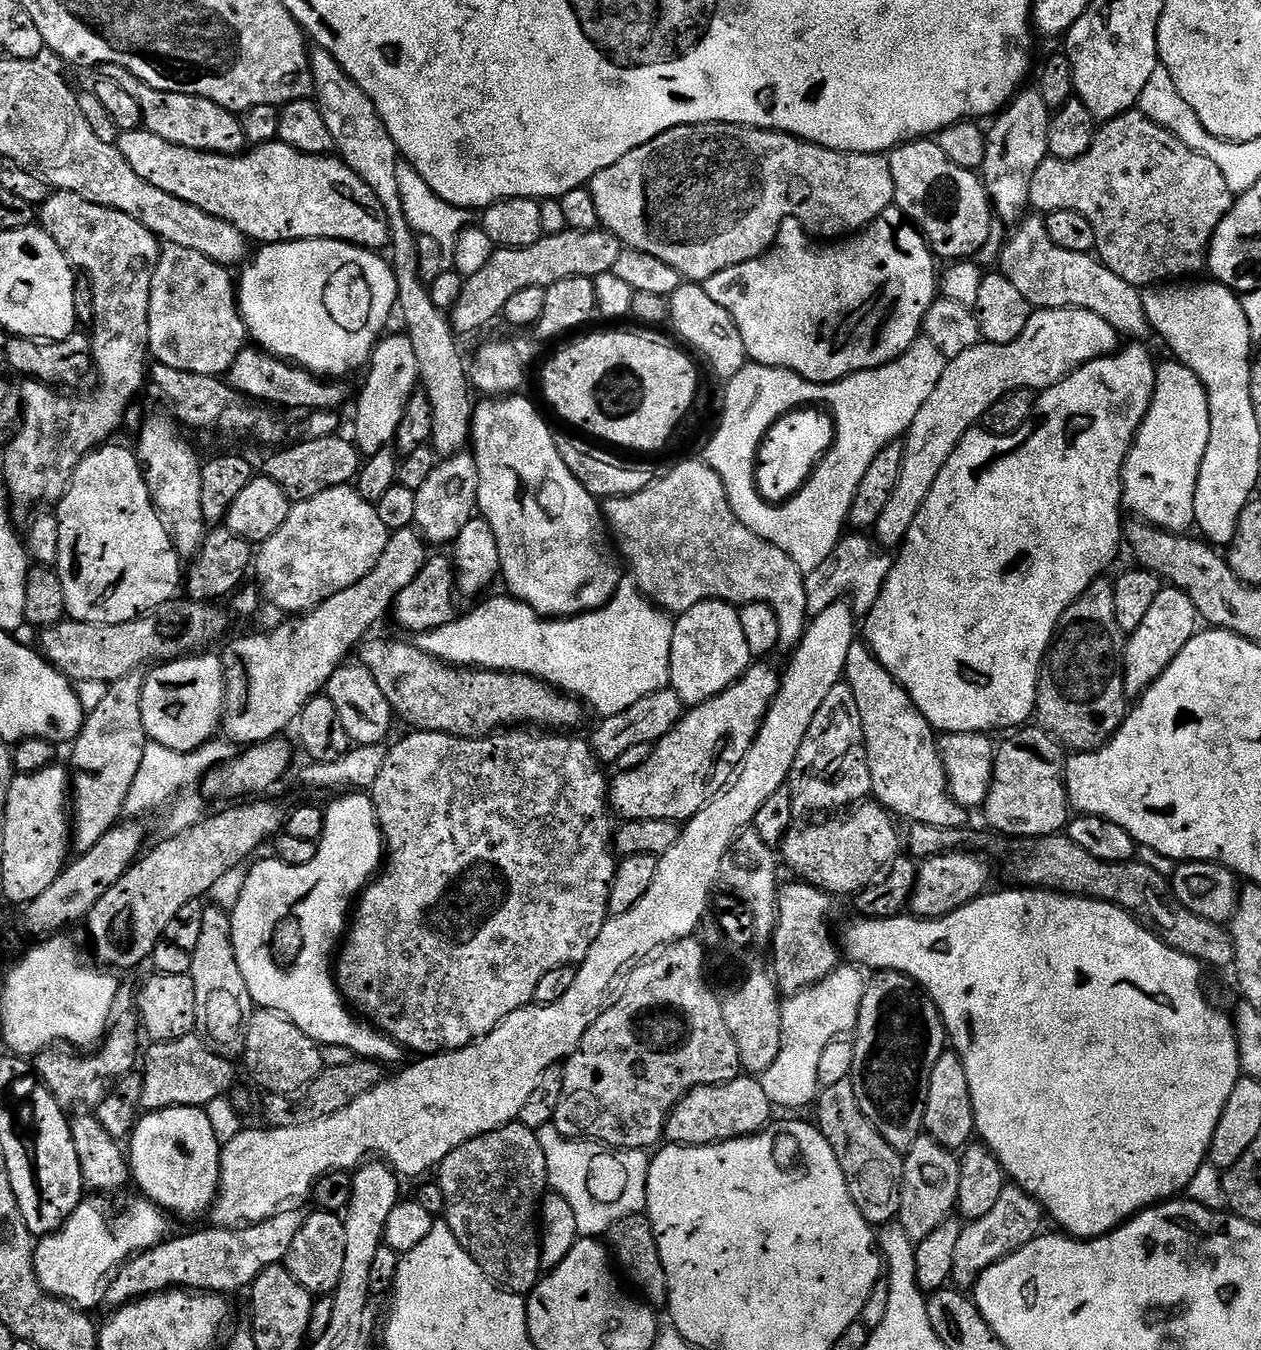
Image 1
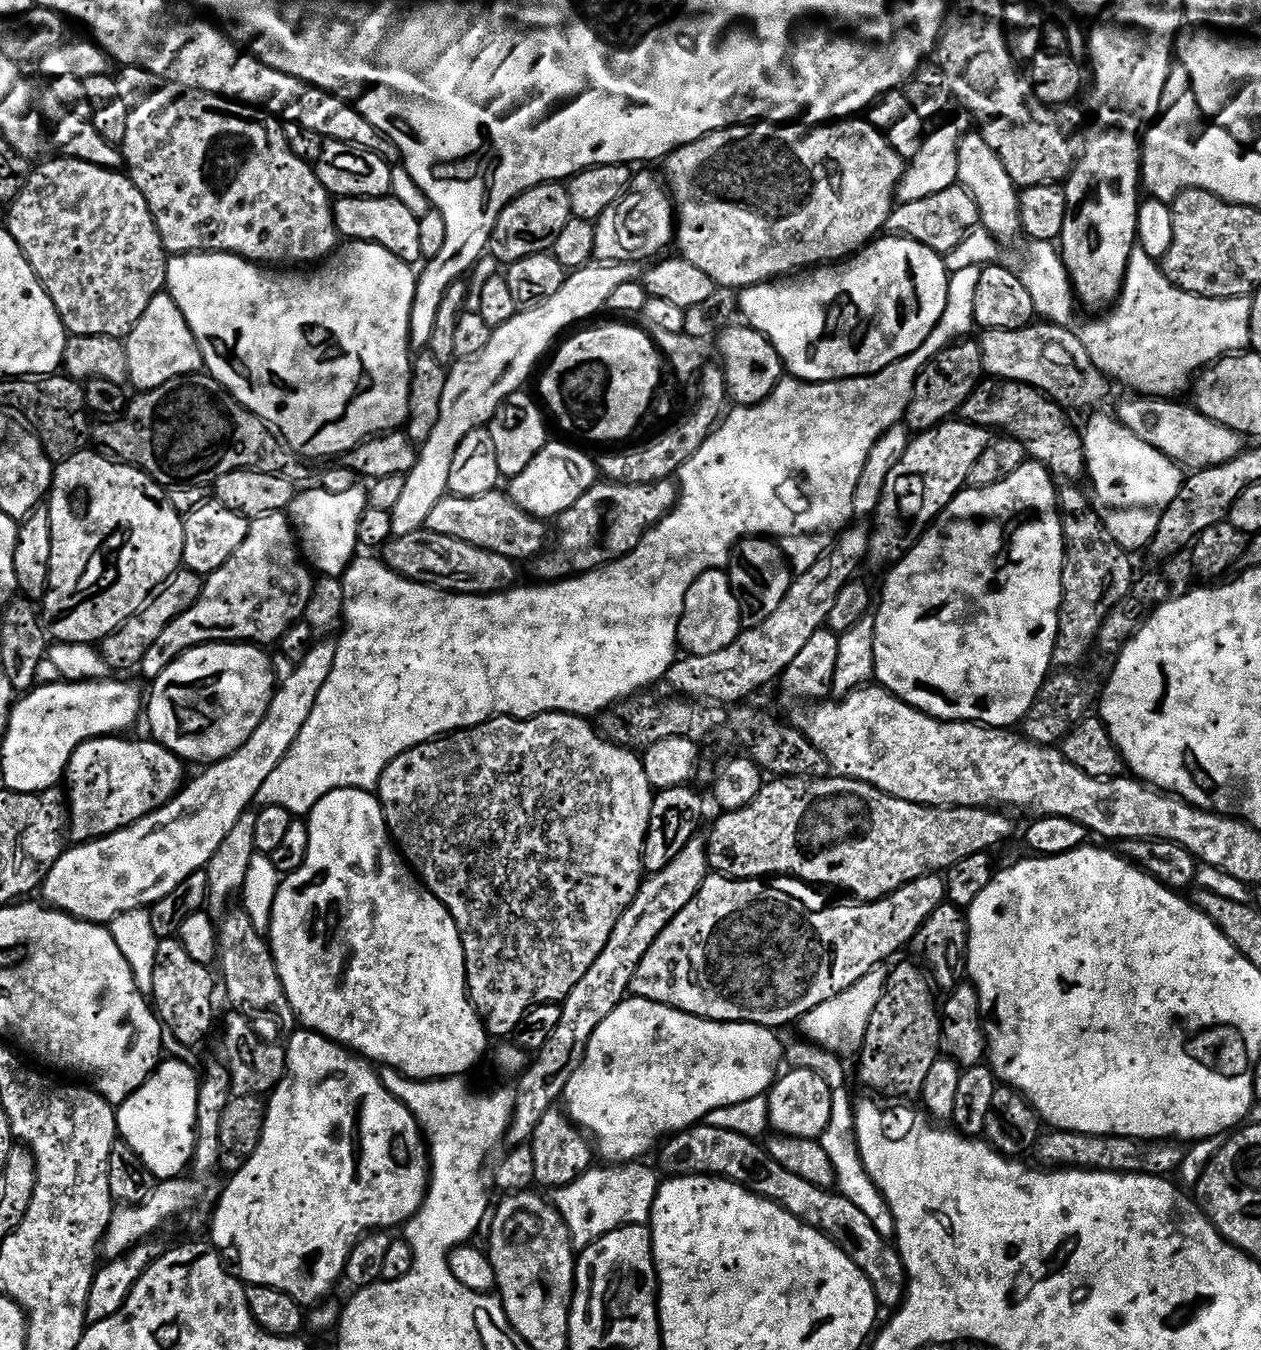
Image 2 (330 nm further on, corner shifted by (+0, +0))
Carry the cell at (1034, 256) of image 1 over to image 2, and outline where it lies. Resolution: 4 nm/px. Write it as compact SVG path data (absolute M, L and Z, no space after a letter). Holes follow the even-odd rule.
M965 131L960 137L960 145L958 146L958 184L964 188L974 198L974 202L980 211L980 224L984 226L996 241L1005 242L1012 240L1017 235L1021 235L1020 226L1020 192L1016 183L1010 178L1010 174L1006 174L1006 166L1002 166L1002 161L998 159L998 154L994 154L994 150L990 150L990 146L986 146L986 138L982 138L979 131Z

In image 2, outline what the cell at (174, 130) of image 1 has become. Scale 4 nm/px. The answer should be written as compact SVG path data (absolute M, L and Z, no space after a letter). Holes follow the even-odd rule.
M121 67L119 71L116 76L118 94L122 94L128 107L126 138L122 145L126 175L134 182L134 186L138 186L138 190L142 190L142 198L146 198L146 206L150 206L150 214L160 231L165 252L172 256L184 256L188 252L229 252L231 256L240 256L261 266L312 266L327 260L337 251L342 237L336 231L336 219L332 213L333 197L322 186L315 167L298 158L294 150L290 150L284 124L277 117L269 116L259 108L249 108L247 104L237 104L235 100L227 100L224 96L170 84L161 76L155 76L141 68Z

